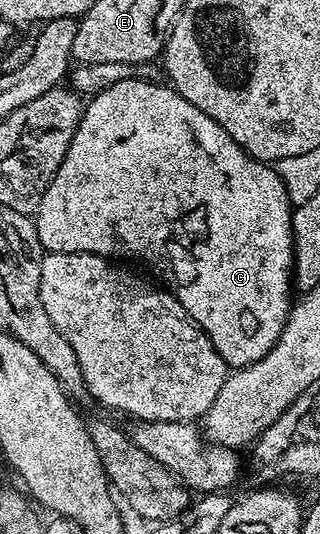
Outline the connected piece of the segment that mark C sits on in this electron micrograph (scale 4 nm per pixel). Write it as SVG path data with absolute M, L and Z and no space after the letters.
M135 79L115 82L115 86L103 90L84 105L81 121L71 138L71 146L55 178L41 196L35 223L39 242L45 252L90 252L106 258L130 256L133 260L142 260L158 276L156 279L173 293L189 319L207 334L219 358L223 358L230 369L246 368L248 364L259 362L259 358L266 356L271 346L275 346L286 320L289 319L289 284L291 288L293 271L293 208L276 167L264 160L257 160L254 156L248 156L235 142L235 138L231 138L231 134L227 134L227 130L219 126L219 122L207 118L207 114L203 114L199 106L191 106L187 98L164 83Z

